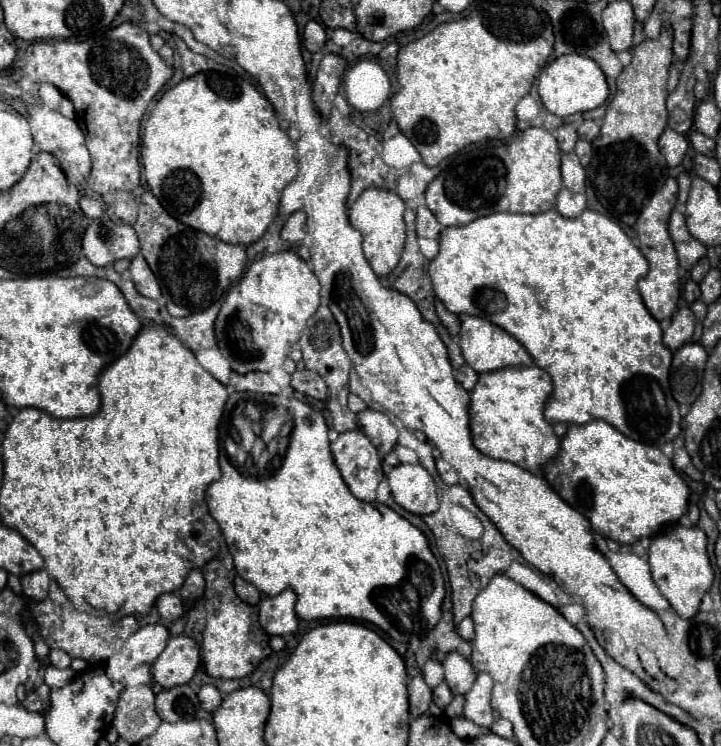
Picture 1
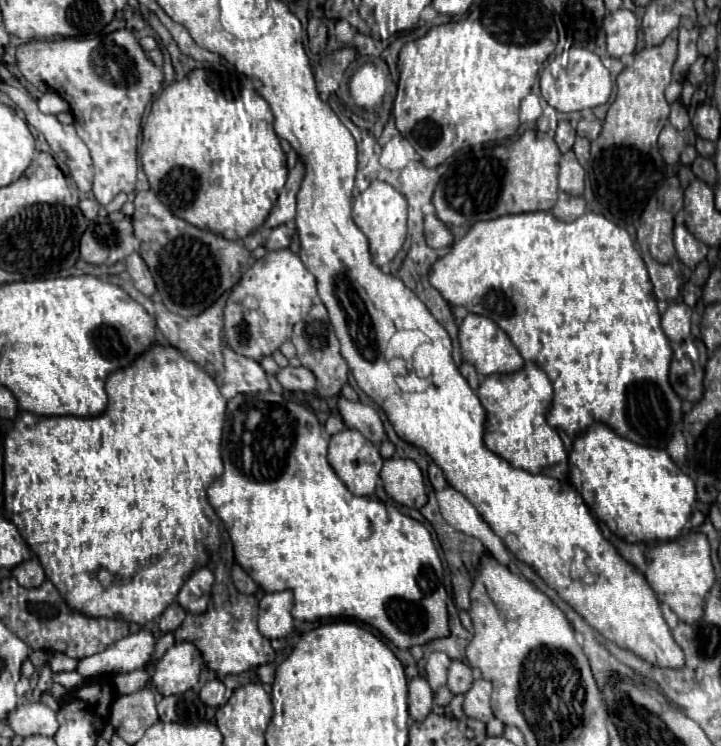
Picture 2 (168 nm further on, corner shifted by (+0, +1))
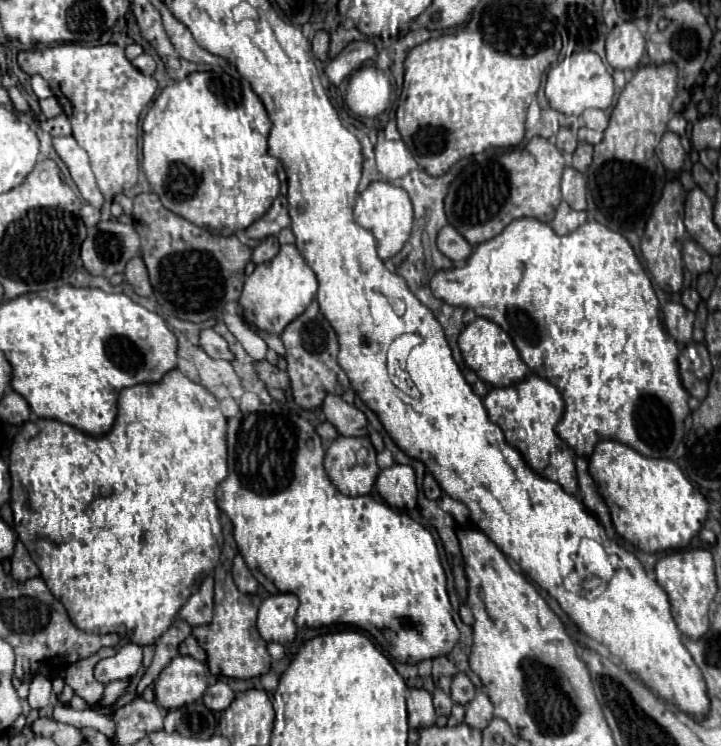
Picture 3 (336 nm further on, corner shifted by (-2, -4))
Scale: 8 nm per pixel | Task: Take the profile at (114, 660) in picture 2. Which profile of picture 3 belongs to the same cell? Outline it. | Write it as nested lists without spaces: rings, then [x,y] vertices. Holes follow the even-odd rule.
[[[128,642],[118,648],[116,656],[104,658],[94,668],[94,678],[102,684],[134,676],[142,666],[142,646]]]

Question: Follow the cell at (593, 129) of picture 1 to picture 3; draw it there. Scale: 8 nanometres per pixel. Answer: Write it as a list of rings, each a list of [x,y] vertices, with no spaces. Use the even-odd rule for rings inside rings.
[[[580,128],[580,132],[578,132],[578,138],[580,138],[580,142],[598,144],[598,142],[602,140],[602,132],[596,132],[596,130],[590,130],[590,128]]]

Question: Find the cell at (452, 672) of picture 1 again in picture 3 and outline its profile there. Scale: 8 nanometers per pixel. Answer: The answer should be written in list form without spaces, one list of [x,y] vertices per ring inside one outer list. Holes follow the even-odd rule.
[[[456,674],[454,680],[452,680],[452,698],[454,702],[466,706],[472,698],[474,698],[476,690],[474,690],[474,684],[470,682],[470,678],[466,674]]]

